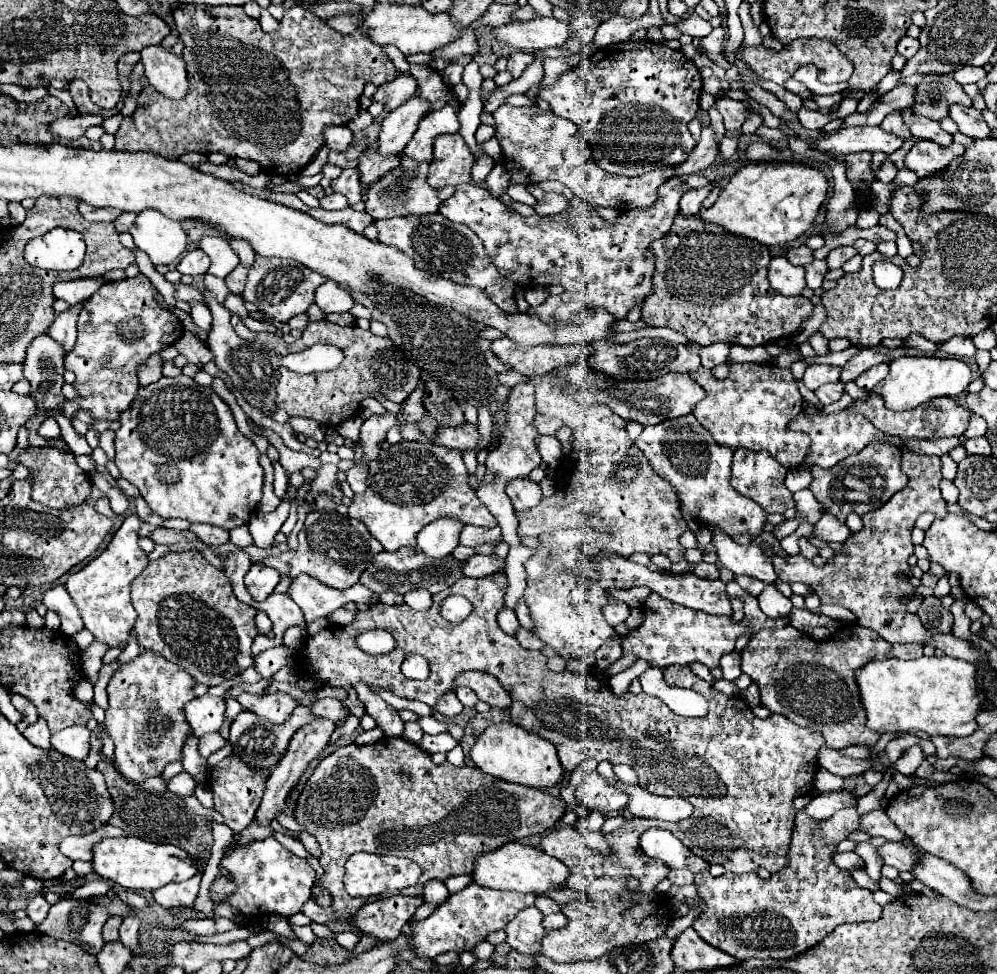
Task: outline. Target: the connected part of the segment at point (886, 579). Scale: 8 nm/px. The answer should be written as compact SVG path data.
M903 453L903 469L909 477L909 485L903 491L895 493L883 507L865 513L865 517L861 515L863 529L847 537L843 549L837 551L837 555L821 567L821 575L819 569L801 553L781 557L774 554L766 542L761 542L759 546L771 558L777 573L781 573L779 581L807 583L807 587L821 599L821 605L833 603L833 605L847 607L857 617L857 625L877 631L879 637L885 639L887 643L933 645L935 649L941 649L947 657L963 659L972 664L978 661L981 663L981 653L975 651L967 641L961 641L951 633L933 635L925 631L919 617L911 615L907 611L907 605L901 603L901 599L915 595L915 587L909 583L909 579L901 579L901 575L911 577L907 559L913 555L911 531L915 527L917 517L925 511L931 511L937 517L947 515L947 503L939 491L939 481L941 481L939 457L921 455L921 453Z

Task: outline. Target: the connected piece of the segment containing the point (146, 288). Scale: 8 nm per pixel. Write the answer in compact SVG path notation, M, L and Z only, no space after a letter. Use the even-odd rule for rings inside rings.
M137 275L135 279L103 283L103 287L85 303L77 321L77 343L64 360L65 368L77 377L77 381L73 383L73 387L77 389L77 397L73 401L65 399L65 403L61 405L65 417L73 419L79 411L89 411L93 415L93 423L103 419L117 421L119 415L131 405L139 389L137 367L143 365L149 355L173 345L183 335L179 319L155 299L155 293L157 289L151 285L151 281L145 275Z

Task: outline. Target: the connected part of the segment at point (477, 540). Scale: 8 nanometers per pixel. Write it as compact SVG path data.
M463 525L461 529L461 545L465 547L477 547L477 545L485 545L485 543L501 543L501 529L493 527L493 529L483 529L483 527L473 527L473 525Z

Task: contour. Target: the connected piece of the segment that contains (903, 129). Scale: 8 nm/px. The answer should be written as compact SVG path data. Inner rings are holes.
M895 111L895 113L887 115L885 121L881 123L881 129L889 131L889 133L895 133L901 139L909 139L909 127L905 125L905 121L901 117L901 111Z

